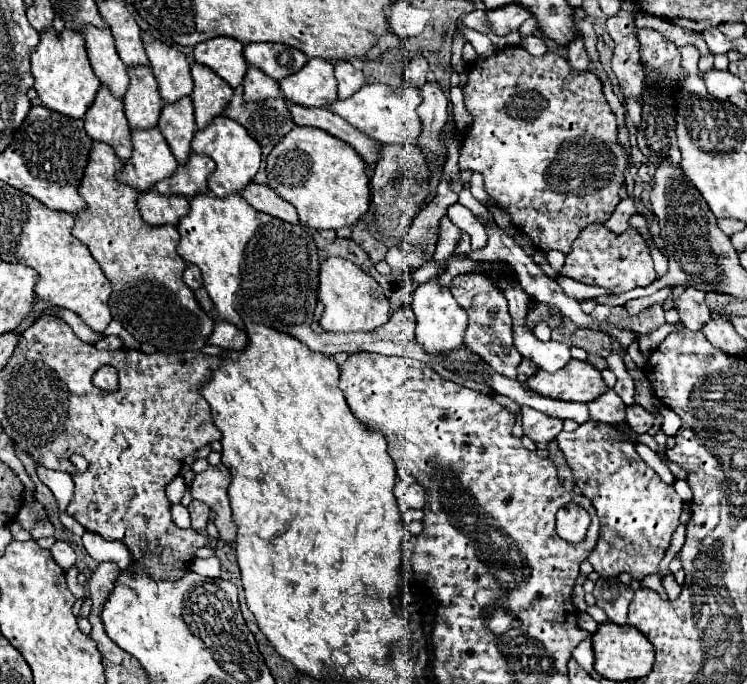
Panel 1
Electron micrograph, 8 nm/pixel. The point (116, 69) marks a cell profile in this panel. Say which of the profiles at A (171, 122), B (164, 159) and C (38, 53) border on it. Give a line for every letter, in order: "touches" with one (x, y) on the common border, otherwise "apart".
A: apart
B: apart
C: touches (88, 59)

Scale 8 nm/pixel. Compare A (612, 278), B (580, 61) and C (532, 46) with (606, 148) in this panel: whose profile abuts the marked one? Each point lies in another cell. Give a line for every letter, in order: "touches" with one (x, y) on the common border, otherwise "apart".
A: touches (580, 233)
B: touches (575, 73)
C: touches (533, 54)

